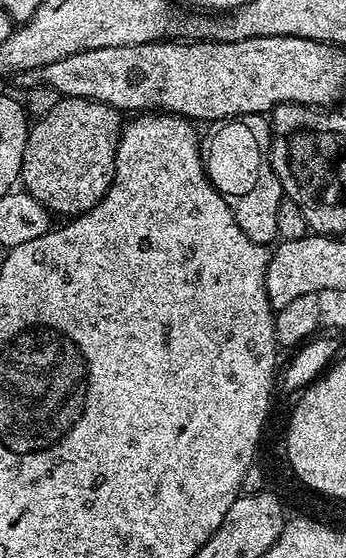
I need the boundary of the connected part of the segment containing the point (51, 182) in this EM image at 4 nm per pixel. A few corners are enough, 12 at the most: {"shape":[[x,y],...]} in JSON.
{"shape":[[58,98],[20,182],[54,216],[113,183],[122,112]]}

